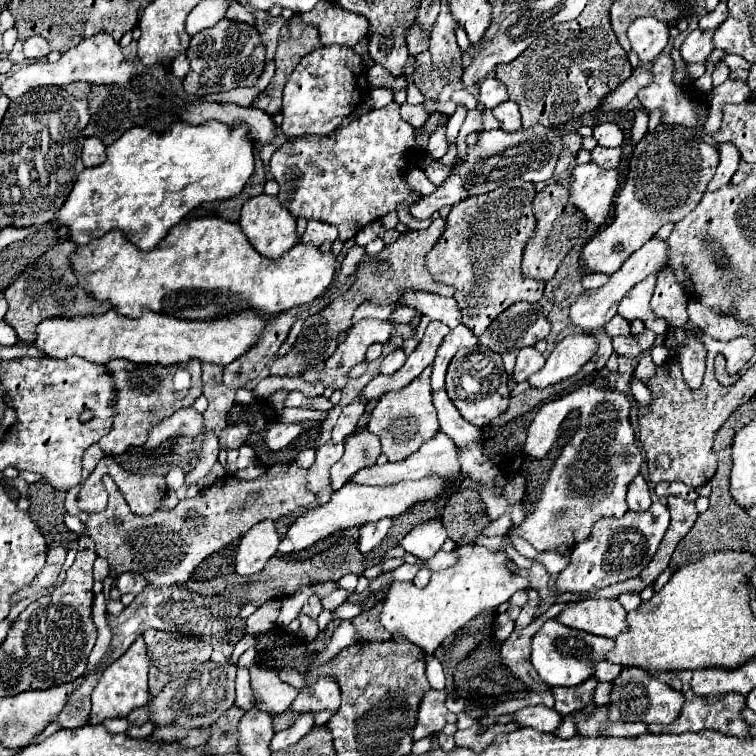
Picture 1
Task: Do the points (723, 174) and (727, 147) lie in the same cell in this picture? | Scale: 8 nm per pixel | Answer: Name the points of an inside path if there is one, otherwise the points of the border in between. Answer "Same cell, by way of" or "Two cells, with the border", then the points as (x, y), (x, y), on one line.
Same cell, by way of (728, 161)

